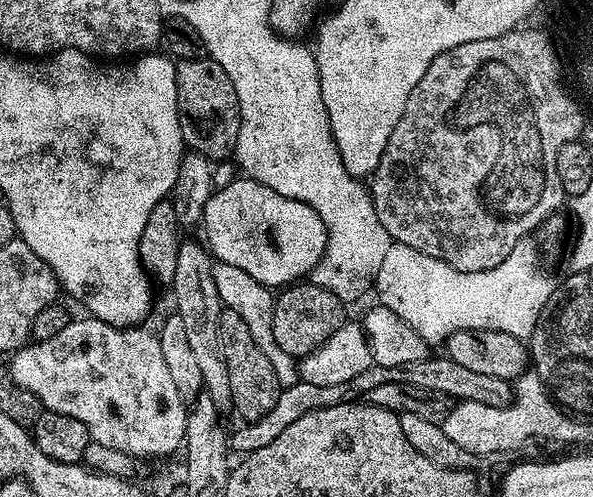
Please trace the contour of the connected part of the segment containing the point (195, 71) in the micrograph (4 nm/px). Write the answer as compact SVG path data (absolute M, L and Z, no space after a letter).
M211 58L180 60L176 65L178 110L185 145L202 154L207 160L224 162L235 153L236 139L240 133L240 107L234 82L226 78L226 70Z

